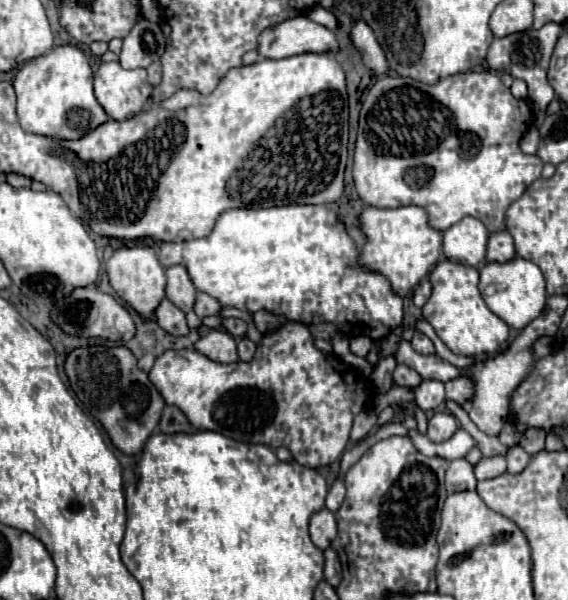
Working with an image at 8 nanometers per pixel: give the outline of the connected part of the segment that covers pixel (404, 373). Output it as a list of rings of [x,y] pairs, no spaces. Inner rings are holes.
[[[397,364],[395,372],[393,372],[393,380],[395,380],[395,384],[409,386],[409,388],[417,388],[423,382],[423,378],[405,364]]]

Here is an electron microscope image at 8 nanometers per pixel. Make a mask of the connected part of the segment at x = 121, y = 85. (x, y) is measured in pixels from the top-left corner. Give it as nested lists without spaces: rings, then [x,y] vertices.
[[[105,62],[95,74],[95,96],[113,120],[127,120],[139,114],[147,92],[145,70],[125,70],[119,62]]]

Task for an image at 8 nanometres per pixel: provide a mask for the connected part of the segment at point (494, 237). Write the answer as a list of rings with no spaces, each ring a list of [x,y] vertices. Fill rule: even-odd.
[[[507,230],[491,232],[487,242],[487,260],[489,262],[505,262],[515,256],[515,244]]]

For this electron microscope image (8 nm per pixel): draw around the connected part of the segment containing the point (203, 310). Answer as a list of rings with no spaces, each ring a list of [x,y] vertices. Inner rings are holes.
[[[203,292],[197,294],[197,302],[195,302],[195,314],[197,316],[201,316],[201,318],[205,318],[205,316],[219,316],[221,308],[223,306],[219,304],[219,300],[211,298],[209,294],[203,294]]]

